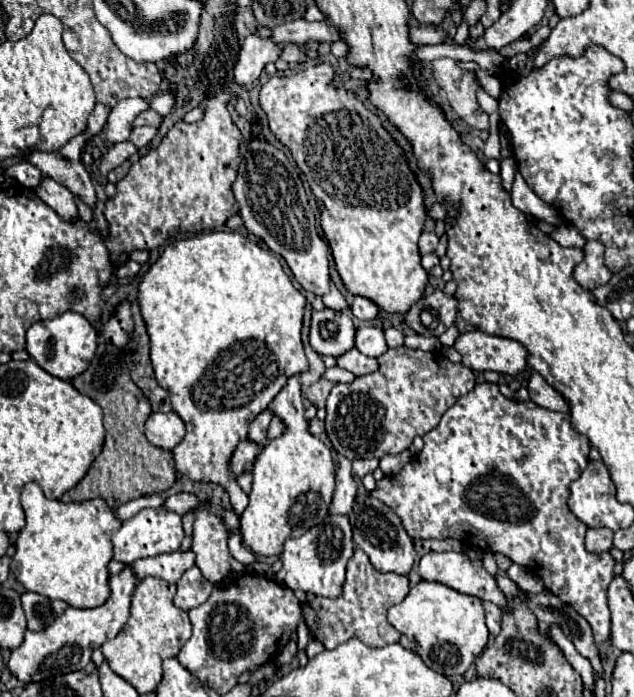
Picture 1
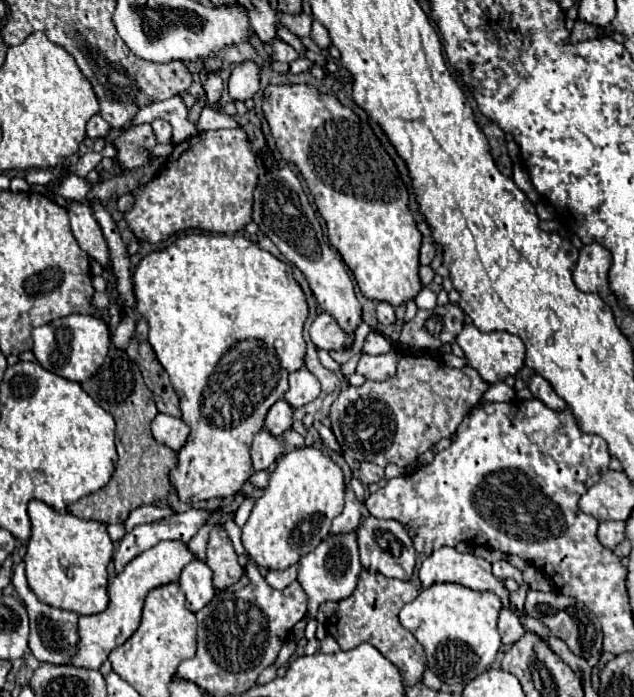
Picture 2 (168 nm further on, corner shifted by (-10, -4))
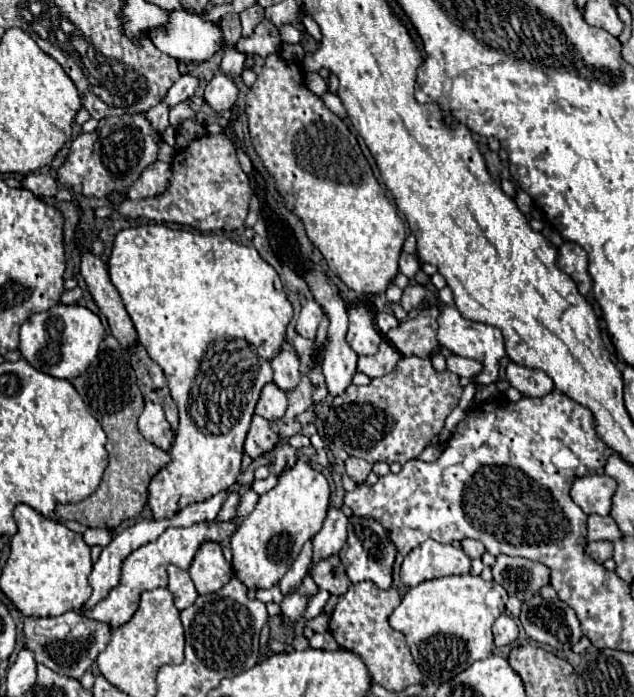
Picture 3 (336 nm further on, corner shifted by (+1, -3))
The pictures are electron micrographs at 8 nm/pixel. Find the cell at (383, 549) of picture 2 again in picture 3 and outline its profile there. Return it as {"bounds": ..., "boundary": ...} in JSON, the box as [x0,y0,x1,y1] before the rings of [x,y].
{"bounds":[340,517,396,589],"boundary":[[[350,517],[348,539],[340,549],[340,559],[346,565],[346,573],[352,583],[374,581],[380,589],[388,589],[392,585],[392,565],[396,559],[396,547],[392,545],[388,531],[376,519]]]}

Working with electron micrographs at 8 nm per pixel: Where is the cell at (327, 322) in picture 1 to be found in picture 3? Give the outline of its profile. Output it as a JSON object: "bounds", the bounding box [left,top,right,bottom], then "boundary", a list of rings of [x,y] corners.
{"bounds":[296,299,322,341],"boundary":[[[310,299],[310,301],[302,307],[302,311],[300,311],[296,331],[298,331],[298,335],[302,335],[302,337],[314,341],[320,323],[322,323],[322,309],[320,309],[320,305],[318,305],[314,299]]]}

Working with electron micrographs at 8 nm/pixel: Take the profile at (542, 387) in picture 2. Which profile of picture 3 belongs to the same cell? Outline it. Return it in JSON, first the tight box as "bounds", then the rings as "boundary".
{"bounds":[506,363,554,397],"boundary":[[[510,363],[506,367],[506,377],[510,385],[516,387],[524,397],[544,397],[554,391],[554,383],[546,373],[516,363]]]}

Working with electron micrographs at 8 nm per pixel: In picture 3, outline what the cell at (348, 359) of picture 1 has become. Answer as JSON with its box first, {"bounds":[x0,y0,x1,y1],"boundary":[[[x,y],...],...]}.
{"bounds":[358,341,402,379],"boundary":[[[382,341],[376,355],[358,357],[358,371],[368,375],[370,379],[382,377],[382,375],[386,375],[386,373],[390,373],[394,369],[394,365],[398,363],[400,357],[402,355],[388,341]]]}

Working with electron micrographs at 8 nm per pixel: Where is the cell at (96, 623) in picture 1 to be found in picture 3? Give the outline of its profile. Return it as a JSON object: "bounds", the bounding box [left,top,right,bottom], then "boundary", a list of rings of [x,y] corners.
{"bounds":[82,521,236,629],"boundary":[[[202,521],[202,523],[196,523],[192,527],[180,527],[180,529],[178,527],[170,527],[170,529],[166,529],[156,541],[150,541],[148,545],[142,545],[140,549],[130,553],[130,557],[124,559],[120,583],[116,587],[112,587],[110,593],[100,603],[96,603],[92,609],[84,609],[82,615],[88,617],[88,619],[96,619],[100,623],[106,623],[110,629],[122,627],[134,615],[134,611],[138,607],[138,601],[140,601],[140,593],[144,593],[146,589],[166,587],[166,581],[168,581],[166,567],[170,563],[178,565],[180,569],[188,569],[190,563],[192,563],[192,557],[198,551],[202,541],[208,541],[208,539],[224,541],[224,539],[228,539],[234,533],[234,529],[236,527],[232,525],[232,521],[220,521],[220,523]]]}

